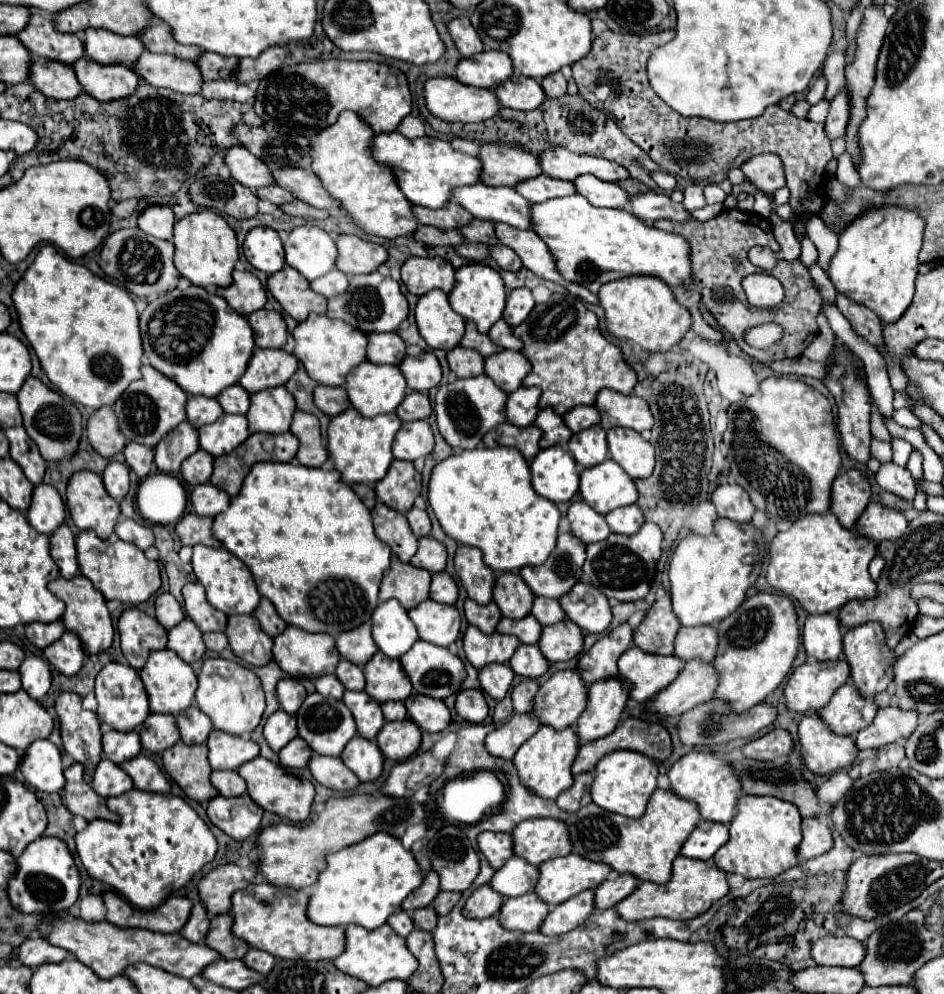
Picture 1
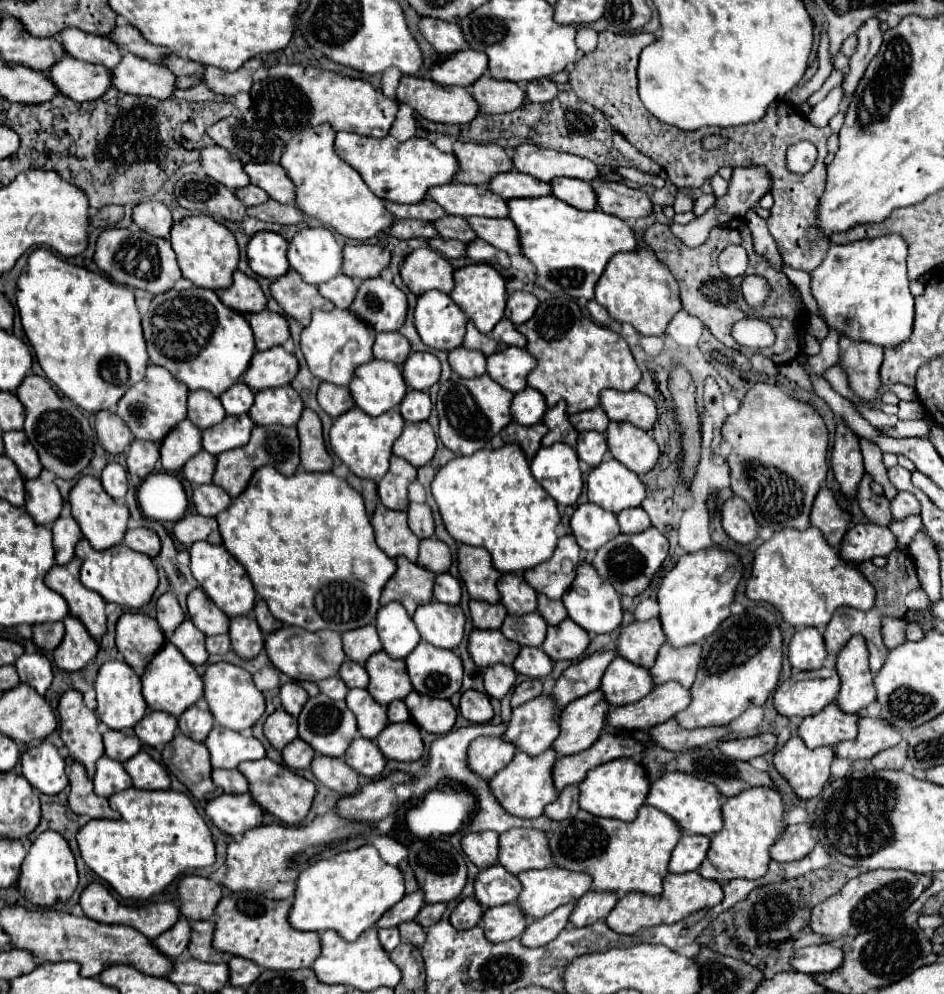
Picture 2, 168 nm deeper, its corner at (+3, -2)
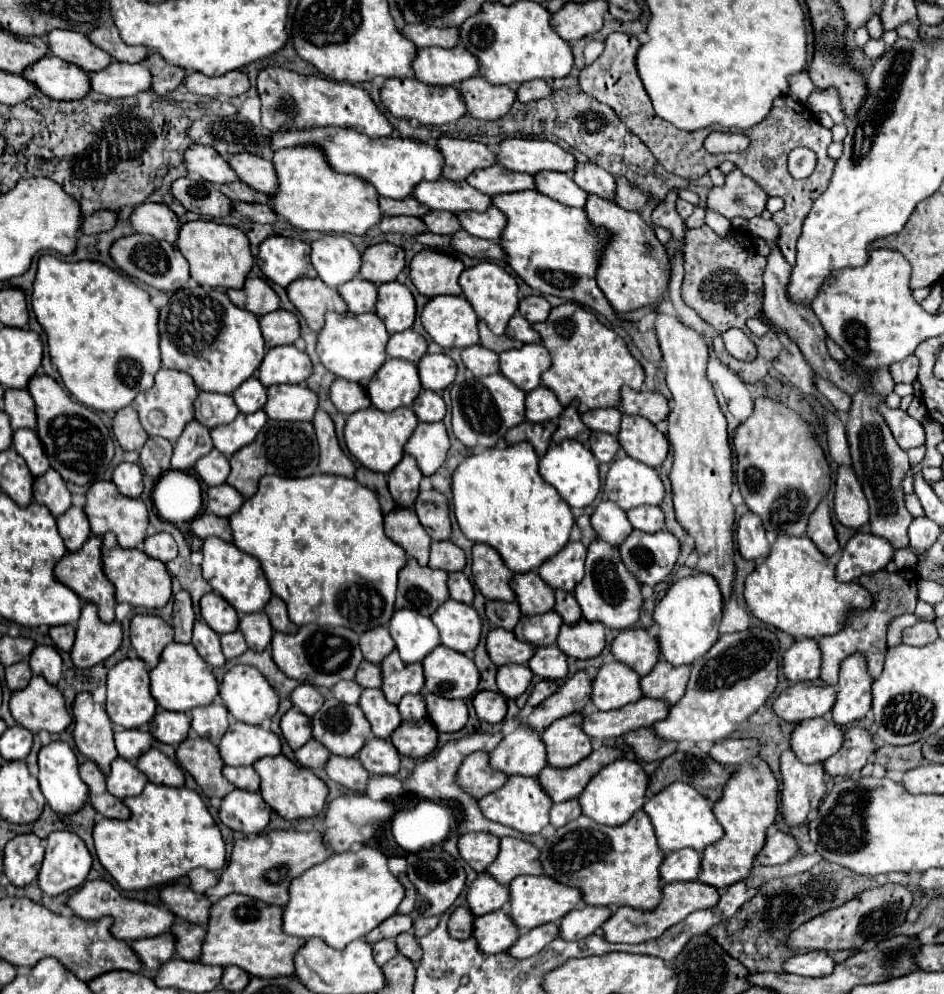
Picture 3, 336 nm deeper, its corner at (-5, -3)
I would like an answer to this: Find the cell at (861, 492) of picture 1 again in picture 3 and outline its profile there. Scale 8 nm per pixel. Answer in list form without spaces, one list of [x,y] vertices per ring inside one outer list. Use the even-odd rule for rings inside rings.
[[[824,500],[812,512],[812,516],[808,520],[806,536],[828,558],[836,558],[836,554],[840,552],[840,546],[838,546],[838,540],[836,540],[836,532],[834,532],[834,526],[832,526],[832,520],[830,520],[830,510],[828,510],[828,504]]]

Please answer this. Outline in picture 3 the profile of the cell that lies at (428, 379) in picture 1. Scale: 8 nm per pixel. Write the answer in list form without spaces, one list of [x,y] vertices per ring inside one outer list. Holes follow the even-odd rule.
[[[426,354],[420,364],[420,380],[426,390],[442,392],[456,378],[456,362],[446,354]]]

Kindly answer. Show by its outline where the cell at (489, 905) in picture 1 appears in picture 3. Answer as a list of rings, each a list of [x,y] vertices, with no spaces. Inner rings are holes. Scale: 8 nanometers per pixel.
[[[460,906],[452,912],[450,920],[448,920],[448,932],[450,936],[454,936],[456,940],[466,940],[472,936],[472,912],[466,906]]]

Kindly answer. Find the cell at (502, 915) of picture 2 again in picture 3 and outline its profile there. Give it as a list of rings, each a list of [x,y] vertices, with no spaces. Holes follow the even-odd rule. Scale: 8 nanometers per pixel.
[[[494,910],[474,918],[472,926],[472,938],[484,954],[506,952],[518,940],[518,928],[514,928],[514,922],[504,910]]]

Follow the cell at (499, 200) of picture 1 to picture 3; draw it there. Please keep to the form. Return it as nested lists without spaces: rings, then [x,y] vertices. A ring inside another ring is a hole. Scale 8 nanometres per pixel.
[[[432,180],[420,182],[414,186],[412,196],[426,204],[430,210],[448,210],[452,214],[466,210],[486,210],[492,204],[492,198],[472,188],[468,182],[452,182],[452,180]]]

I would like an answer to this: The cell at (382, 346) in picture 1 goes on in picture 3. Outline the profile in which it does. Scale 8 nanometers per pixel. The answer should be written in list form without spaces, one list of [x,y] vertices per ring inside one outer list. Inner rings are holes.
[[[412,328],[404,330],[402,334],[392,334],[386,344],[388,356],[410,360],[414,364],[420,362],[420,358],[426,354],[426,348],[428,348],[426,340]]]

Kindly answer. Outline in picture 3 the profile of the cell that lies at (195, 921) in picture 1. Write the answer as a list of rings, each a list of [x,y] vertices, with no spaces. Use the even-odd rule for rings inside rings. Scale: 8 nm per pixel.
[[[160,934],[156,938],[142,938],[130,942],[130,948],[140,958],[146,972],[156,972],[174,954],[174,938],[170,934]]]

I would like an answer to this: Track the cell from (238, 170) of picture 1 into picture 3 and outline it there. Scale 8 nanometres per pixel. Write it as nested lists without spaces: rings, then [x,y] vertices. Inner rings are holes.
[[[190,146],[184,152],[184,164],[190,174],[198,174],[204,180],[210,180],[214,184],[234,182],[236,174],[228,166],[228,162],[210,146]]]

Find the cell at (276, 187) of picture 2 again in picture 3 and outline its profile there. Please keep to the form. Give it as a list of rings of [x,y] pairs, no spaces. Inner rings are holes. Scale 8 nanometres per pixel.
[[[240,152],[228,158],[230,168],[236,172],[238,180],[248,184],[250,188],[272,194],[276,188],[276,174],[270,160],[262,156],[254,156],[250,152]]]

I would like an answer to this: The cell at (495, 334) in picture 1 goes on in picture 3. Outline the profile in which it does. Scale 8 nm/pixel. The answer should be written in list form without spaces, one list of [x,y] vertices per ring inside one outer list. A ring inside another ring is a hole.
[[[518,312],[510,318],[508,328],[506,328],[506,336],[516,338],[516,340],[520,340],[520,342],[524,342],[524,344],[530,344],[530,342],[540,342],[538,332],[536,332],[536,330],[532,330],[530,322],[528,322],[524,316],[520,316]]]

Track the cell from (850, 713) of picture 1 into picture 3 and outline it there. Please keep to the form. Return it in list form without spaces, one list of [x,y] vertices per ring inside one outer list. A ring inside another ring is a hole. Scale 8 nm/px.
[[[824,718],[804,720],[790,736],[790,748],[804,764],[818,764],[828,760],[842,746],[844,732]]]

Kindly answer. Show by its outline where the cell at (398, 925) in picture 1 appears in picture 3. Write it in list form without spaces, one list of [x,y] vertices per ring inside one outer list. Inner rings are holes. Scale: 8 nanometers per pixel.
[[[380,940],[380,942],[376,942],[372,946],[372,952],[374,952],[376,964],[380,964],[380,966],[398,954],[398,950],[394,948],[394,942],[392,940]]]

